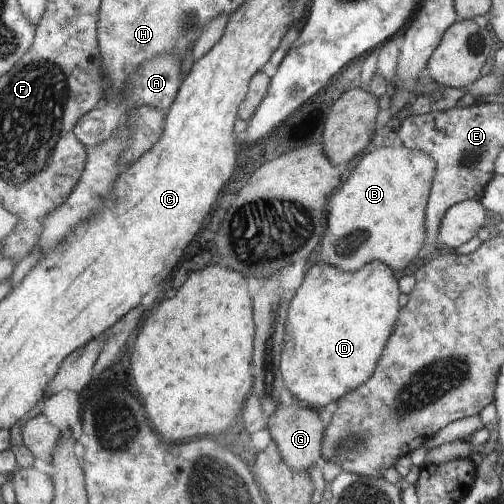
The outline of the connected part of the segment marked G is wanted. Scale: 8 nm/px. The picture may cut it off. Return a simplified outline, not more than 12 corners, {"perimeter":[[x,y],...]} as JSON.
{"perimeter":[[280,406],[267,427],[295,471],[320,463],[318,410]]}

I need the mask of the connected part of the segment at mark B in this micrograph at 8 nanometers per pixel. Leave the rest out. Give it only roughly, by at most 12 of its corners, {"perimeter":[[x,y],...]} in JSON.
{"perimeter":[[378,147],[327,200],[318,259],[406,268],[425,252],[435,160]]}

